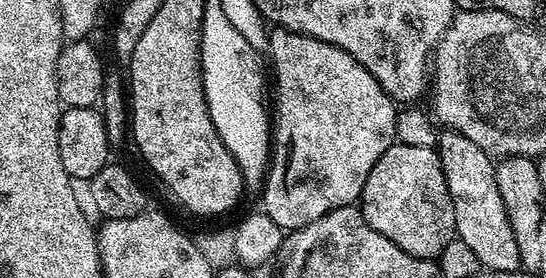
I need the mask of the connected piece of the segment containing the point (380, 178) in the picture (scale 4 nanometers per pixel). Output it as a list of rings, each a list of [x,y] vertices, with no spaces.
[[[398,142],[392,144],[389,150],[385,150],[385,154],[381,154],[381,158],[377,158],[377,166],[369,170],[369,178],[365,178],[361,211],[365,222],[369,222],[369,226],[373,226],[377,234],[385,234],[389,242],[401,246],[405,254],[413,254],[417,258],[435,260],[441,250],[445,250],[445,246],[456,239],[453,198],[449,194],[447,179],[435,148],[405,146]]]

